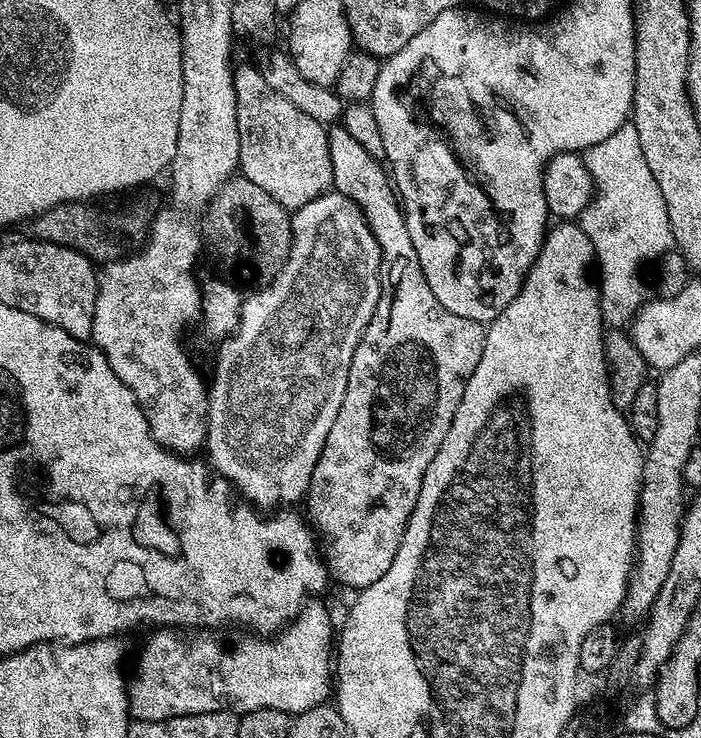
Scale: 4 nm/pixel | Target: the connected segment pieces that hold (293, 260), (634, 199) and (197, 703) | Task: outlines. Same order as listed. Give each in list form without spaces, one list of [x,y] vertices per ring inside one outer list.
[[[330,191],[319,196],[314,202],[295,209],[292,218],[292,245],[288,261],[282,266],[277,276],[271,277],[265,288],[257,290],[253,296],[245,295],[240,305],[240,321],[238,326],[219,345],[220,353],[216,356],[216,373],[210,376],[208,389],[208,439],[206,441],[206,460],[214,469],[215,475],[223,476],[229,481],[237,493],[247,503],[260,510],[276,510],[281,506],[296,506],[308,494],[310,478],[314,474],[314,466],[322,454],[322,446],[326,442],[326,434],[330,434],[330,426],[334,426],[334,418],[338,418],[338,410],[342,407],[342,398],[346,398],[346,382],[350,362],[354,358],[354,350],[358,350],[358,342],[378,306],[380,297],[380,247],[364,217],[364,211],[350,198],[341,192]]]
[[[631,122],[623,124],[623,126],[618,130],[614,130],[614,134],[610,134],[610,138],[606,138],[606,142],[598,142],[598,146],[590,146],[584,151],[584,153],[582,153],[582,159],[586,166],[586,170],[590,170],[590,174],[594,181],[594,195],[592,203],[588,204],[584,213],[578,217],[578,223],[580,228],[586,234],[586,238],[590,238],[594,260],[598,265],[598,268],[600,264],[600,280],[598,276],[598,287],[600,289],[600,313],[602,314],[605,325],[607,325],[609,329],[624,330],[631,325],[637,312],[639,312],[646,303],[644,284],[640,281],[640,271],[643,270],[644,264],[649,263],[648,265],[651,265],[673,247],[670,218],[666,214],[666,202],[662,198],[662,190],[658,190],[658,182],[654,182],[654,174],[650,174],[650,166],[646,166],[646,158],[642,158],[642,145],[638,143],[638,130]]]
[[[305,603],[300,613],[271,638],[257,638],[252,634],[240,634],[237,640],[219,640],[216,634],[185,634],[180,630],[161,629],[153,631],[153,636],[144,644],[136,665],[131,665],[128,685],[128,715],[133,721],[162,722],[175,716],[189,716],[190,714],[206,714],[207,712],[234,712],[243,714],[254,710],[282,710],[289,714],[305,712],[319,704],[329,703],[334,692],[334,628],[332,632],[332,616],[320,604]]]

